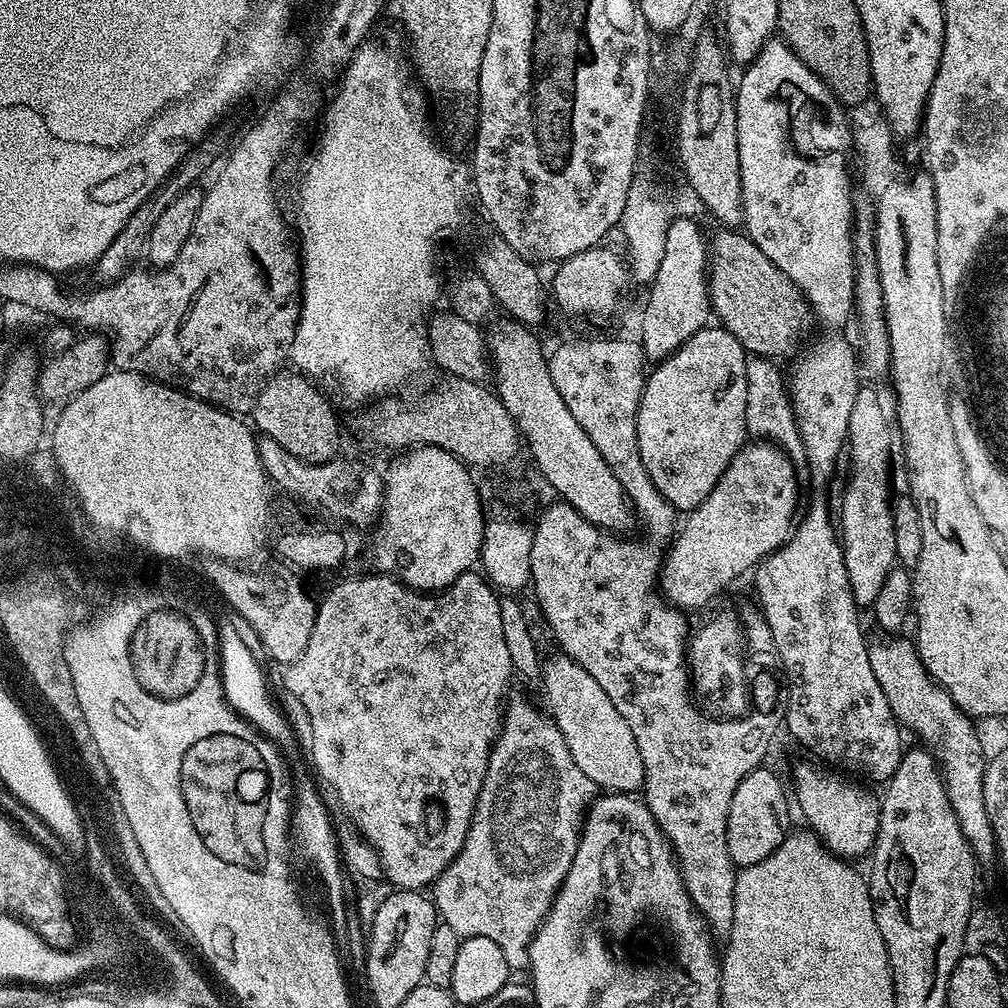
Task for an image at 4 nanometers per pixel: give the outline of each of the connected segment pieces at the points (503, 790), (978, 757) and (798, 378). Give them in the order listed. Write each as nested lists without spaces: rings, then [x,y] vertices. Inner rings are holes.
[[[509,699],[507,701],[502,713],[500,735],[496,737],[496,744],[492,747],[492,753],[488,759],[486,778],[482,782],[482,790],[478,794],[478,802],[472,815],[472,825],[466,834],[466,842],[462,846],[462,850],[446,866],[444,873],[437,878],[434,885],[434,891],[436,891],[434,903],[442,923],[450,926],[450,930],[454,930],[462,938],[465,936],[485,936],[490,938],[490,942],[498,942],[502,954],[506,954],[508,967],[512,970],[516,970],[516,968],[527,969],[529,967],[528,947],[532,944],[532,937],[536,935],[536,931],[548,916],[548,911],[553,906],[557,892],[560,891],[564,879],[568,877],[570,866],[574,862],[577,852],[580,851],[580,834],[586,819],[586,813],[592,801],[598,795],[598,787],[574,762],[574,757],[570,754],[570,748],[566,744],[566,738],[556,728],[551,716],[545,714],[540,708],[539,710],[528,700]]]
[[[884,638],[881,644],[873,643],[869,647],[870,666],[874,669],[874,678],[878,678],[878,686],[882,686],[882,694],[886,694],[886,702],[890,702],[890,710],[896,715],[897,721],[907,731],[909,728],[914,735],[921,736],[925,740],[923,743],[935,756],[940,775],[944,778],[946,794],[950,798],[950,804],[954,806],[962,834],[968,845],[972,847],[977,861],[984,862],[991,856],[993,859],[997,855],[996,835],[992,832],[992,823],[986,814],[986,806],[984,805],[986,759],[982,750],[982,742],[979,740],[977,725],[974,723],[973,717],[969,716],[967,712],[961,712],[960,707],[950,698],[948,691],[933,680],[918,654],[915,643],[911,639],[896,639],[900,638]]]
[[[824,336],[820,344],[807,348],[795,357],[796,369],[787,373],[786,381],[793,414],[805,446],[806,467],[812,475],[812,484],[816,488],[824,488],[831,482],[836,463],[840,460],[840,451],[842,454],[848,443],[850,412],[862,387],[861,369],[853,345],[848,345],[844,336]]]

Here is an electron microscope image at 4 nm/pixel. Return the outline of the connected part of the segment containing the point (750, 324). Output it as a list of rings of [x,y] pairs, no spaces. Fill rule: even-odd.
[[[721,227],[710,236],[708,296],[719,327],[725,328],[753,357],[795,357],[801,351],[800,339],[814,328],[808,300],[794,282],[743,231]]]

